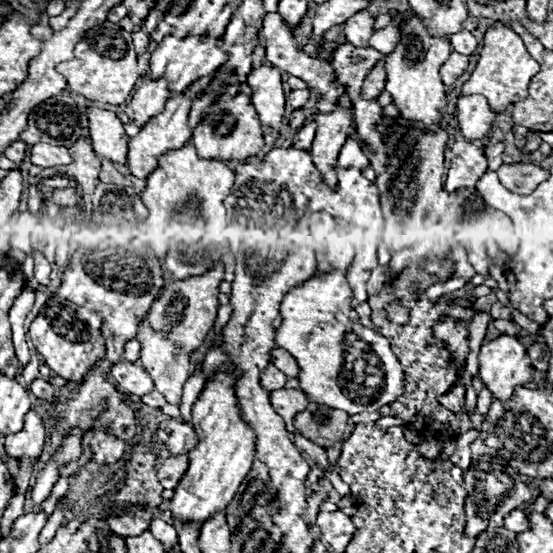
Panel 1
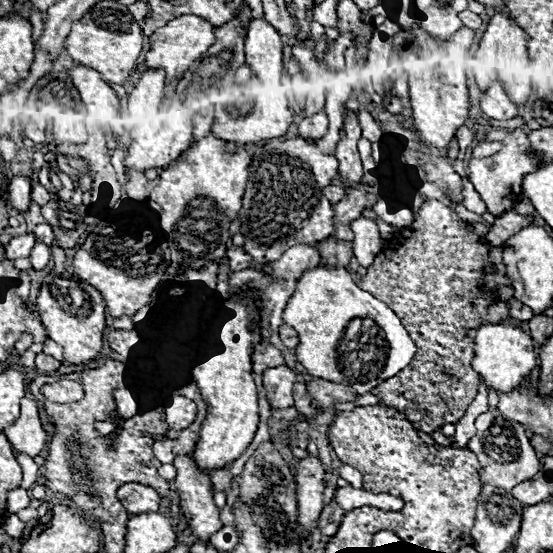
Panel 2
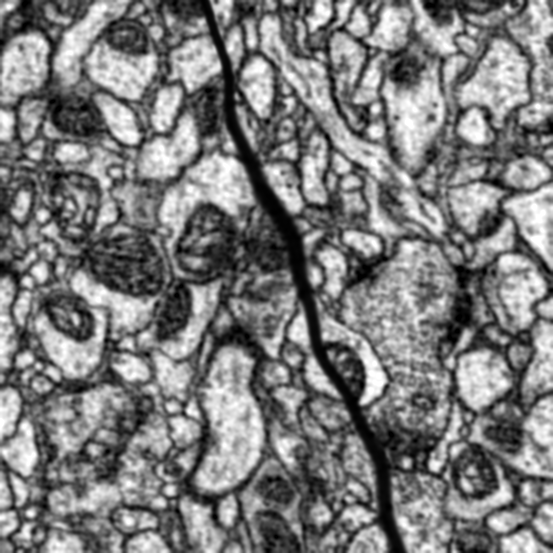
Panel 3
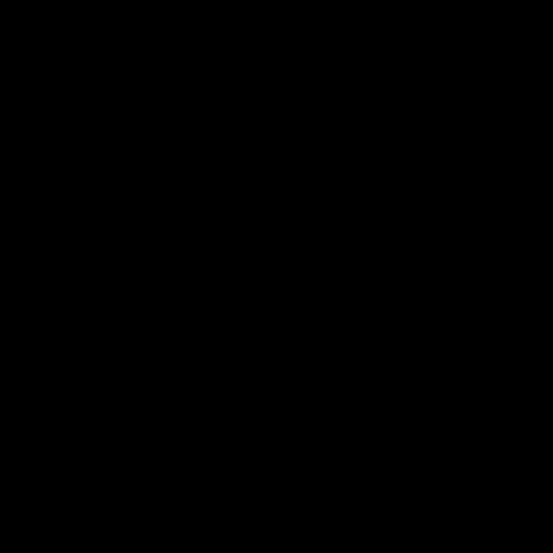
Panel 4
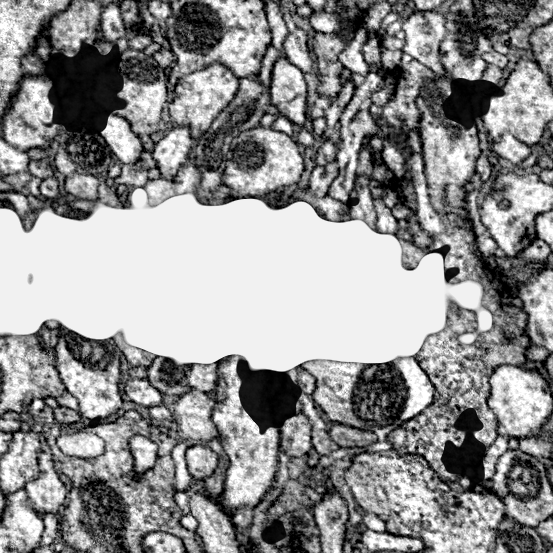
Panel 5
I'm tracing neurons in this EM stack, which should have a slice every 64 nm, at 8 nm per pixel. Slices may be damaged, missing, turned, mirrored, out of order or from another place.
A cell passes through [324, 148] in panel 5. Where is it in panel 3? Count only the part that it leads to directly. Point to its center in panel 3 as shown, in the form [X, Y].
[286, 132]

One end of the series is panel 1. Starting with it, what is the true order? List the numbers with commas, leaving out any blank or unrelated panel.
1, 3, 2, 5

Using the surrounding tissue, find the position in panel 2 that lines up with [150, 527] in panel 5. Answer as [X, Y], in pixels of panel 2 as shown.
[128, 476]

